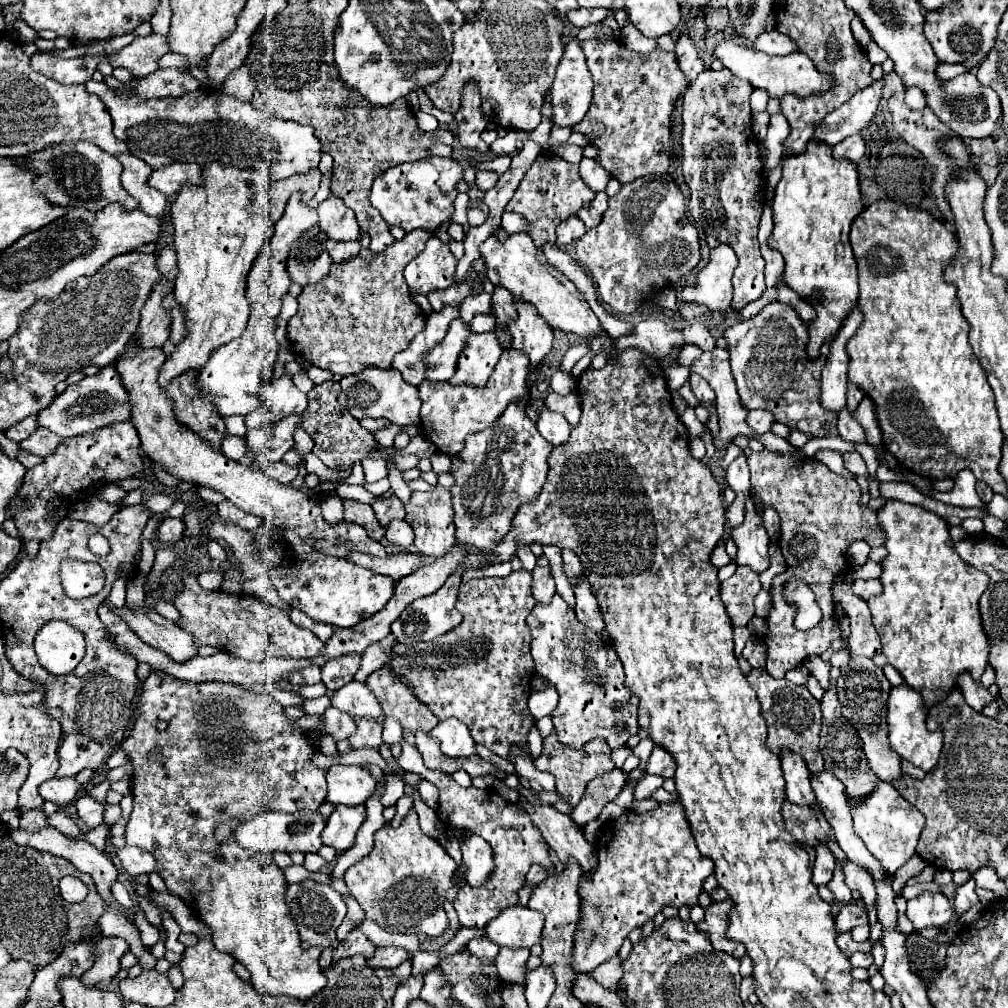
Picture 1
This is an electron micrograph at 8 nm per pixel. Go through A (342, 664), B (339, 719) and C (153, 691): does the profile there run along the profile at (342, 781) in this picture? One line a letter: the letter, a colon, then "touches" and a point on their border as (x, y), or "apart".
A: apart
B: apart
C: touches (326, 786)

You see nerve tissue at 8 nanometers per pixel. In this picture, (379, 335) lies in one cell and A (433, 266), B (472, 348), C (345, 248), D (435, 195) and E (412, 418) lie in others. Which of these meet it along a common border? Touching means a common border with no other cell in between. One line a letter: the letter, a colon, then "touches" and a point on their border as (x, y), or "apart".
A: touches (409, 262)
B: apart
C: touches (348, 258)
D: touches (420, 228)
E: touches (364, 368)

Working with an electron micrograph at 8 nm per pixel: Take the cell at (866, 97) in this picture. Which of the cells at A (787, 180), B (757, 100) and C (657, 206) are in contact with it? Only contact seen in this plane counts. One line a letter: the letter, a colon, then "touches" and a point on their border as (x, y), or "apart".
A: touches (821, 142)
B: apart
C: apart

